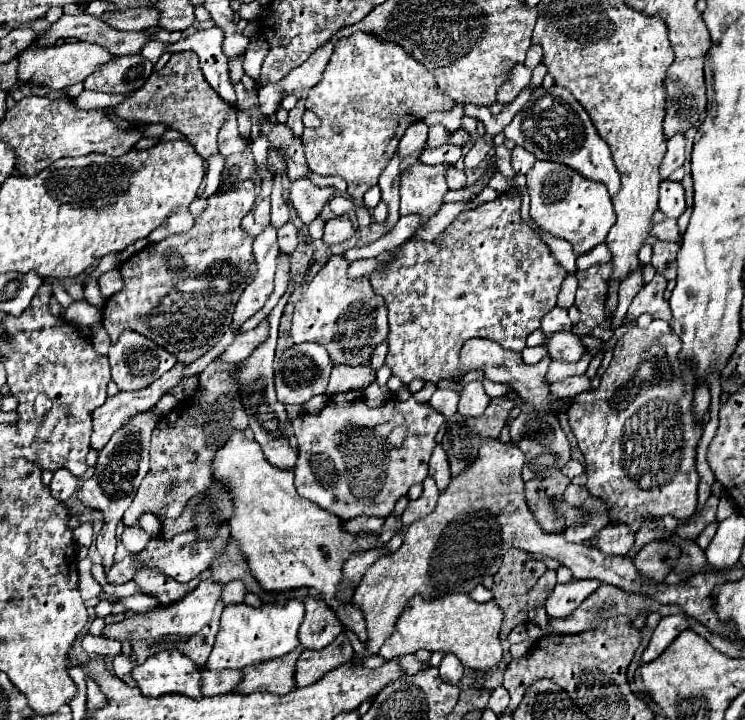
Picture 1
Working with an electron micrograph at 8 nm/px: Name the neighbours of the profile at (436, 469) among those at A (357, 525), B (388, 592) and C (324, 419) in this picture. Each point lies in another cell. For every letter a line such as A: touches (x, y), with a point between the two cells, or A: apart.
A: apart
B: touches (448, 483)
C: touches (429, 459)

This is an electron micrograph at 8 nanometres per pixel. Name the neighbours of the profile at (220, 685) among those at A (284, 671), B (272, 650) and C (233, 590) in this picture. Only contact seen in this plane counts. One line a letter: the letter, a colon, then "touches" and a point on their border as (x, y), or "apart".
A: touches (239, 681)
B: touches (222, 669)
C: apart

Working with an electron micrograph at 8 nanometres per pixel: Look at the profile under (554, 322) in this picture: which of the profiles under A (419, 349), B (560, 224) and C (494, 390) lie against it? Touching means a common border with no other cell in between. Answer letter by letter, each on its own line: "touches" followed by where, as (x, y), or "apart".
A: touches (543, 315)
B: apart
C: apart

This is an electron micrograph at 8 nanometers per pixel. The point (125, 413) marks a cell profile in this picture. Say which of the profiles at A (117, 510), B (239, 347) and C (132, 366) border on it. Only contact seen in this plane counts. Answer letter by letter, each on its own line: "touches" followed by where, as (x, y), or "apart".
A: touches (128, 419)
B: apart
C: touches (152, 382)

